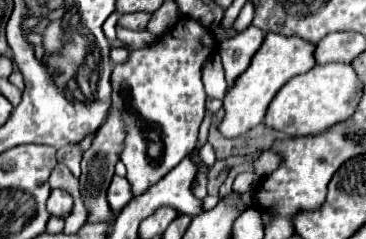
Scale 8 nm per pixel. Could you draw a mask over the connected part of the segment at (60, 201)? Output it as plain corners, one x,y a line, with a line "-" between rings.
53,190
51,192
51,196
47,200
47,210
51,216
65,218
65,216
69,216
71,208
73,208
73,196
69,192
65,192
65,190

